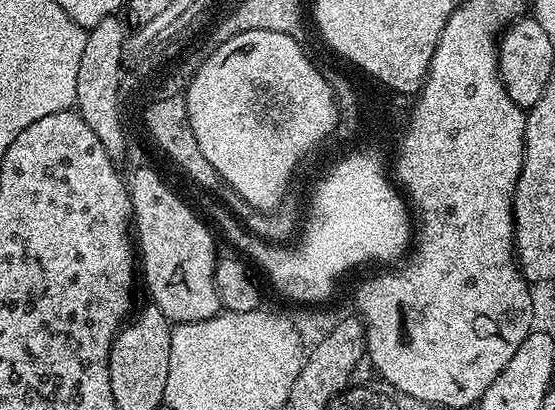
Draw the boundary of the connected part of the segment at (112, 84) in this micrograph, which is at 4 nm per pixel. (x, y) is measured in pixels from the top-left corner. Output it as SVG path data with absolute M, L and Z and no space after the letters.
M118 16L107 17L90 30L85 43L85 55L81 55L81 67L77 71L77 87L75 88L75 105L77 112L83 116L85 123L93 127L93 135L101 139L101 143L112 155L118 155L127 145L127 137L123 134L123 117L119 114L119 48L120 40L129 36L123 29Z

